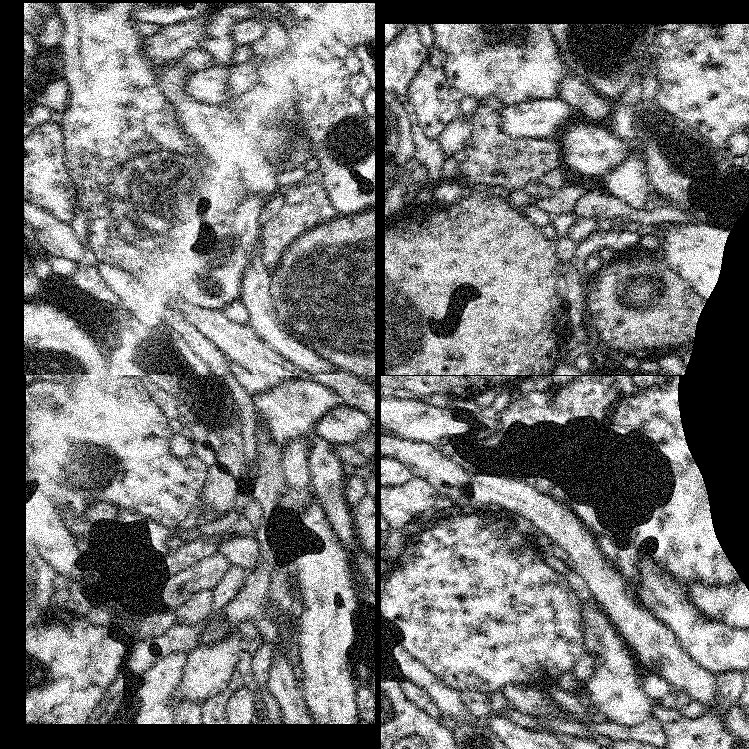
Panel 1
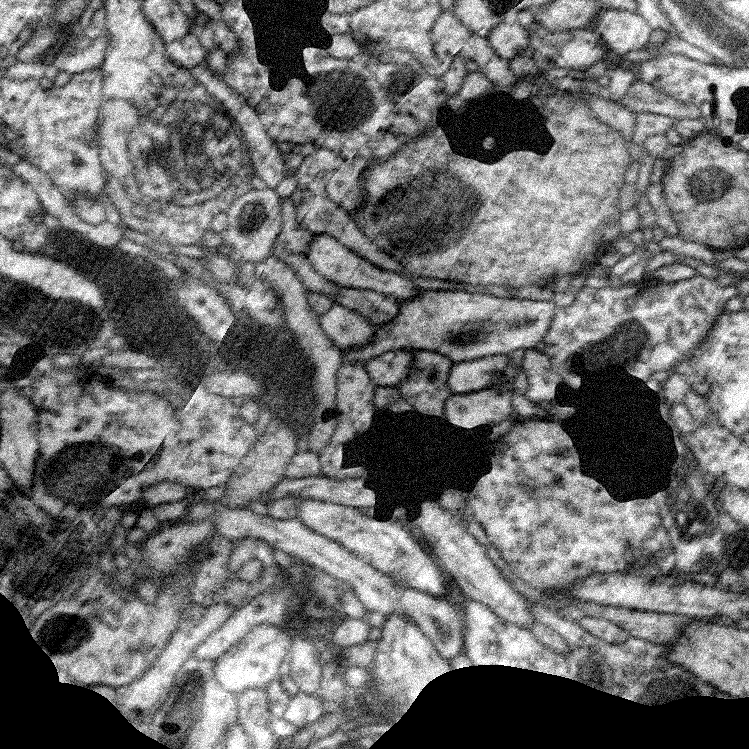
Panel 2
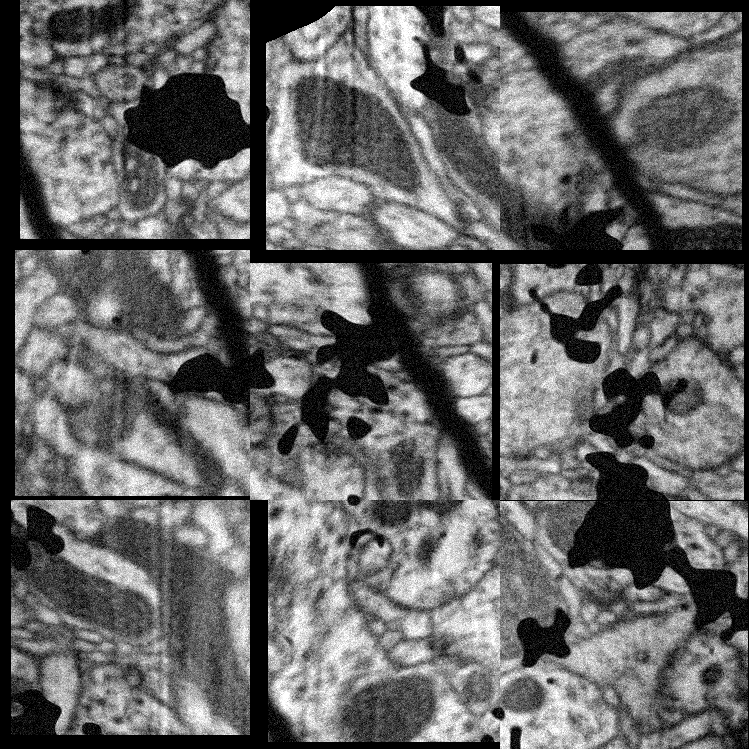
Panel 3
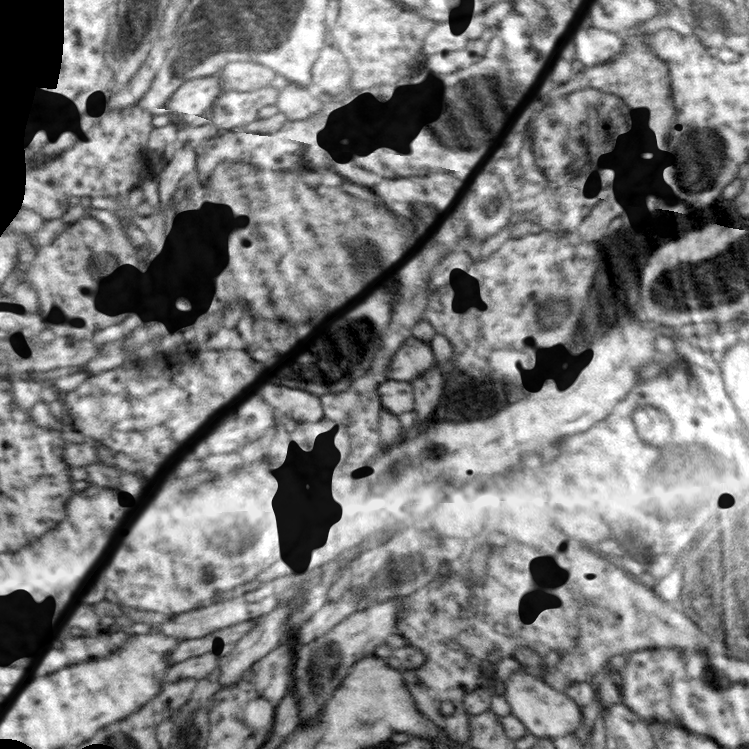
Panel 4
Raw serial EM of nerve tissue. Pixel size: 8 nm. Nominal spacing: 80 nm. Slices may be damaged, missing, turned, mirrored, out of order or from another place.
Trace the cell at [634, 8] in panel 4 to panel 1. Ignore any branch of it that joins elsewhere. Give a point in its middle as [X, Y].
[179, 38]

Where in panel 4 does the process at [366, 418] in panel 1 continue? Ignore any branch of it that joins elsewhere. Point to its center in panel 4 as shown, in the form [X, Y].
[394, 397]

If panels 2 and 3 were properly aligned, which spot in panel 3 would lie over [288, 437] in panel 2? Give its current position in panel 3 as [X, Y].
[57, 270]

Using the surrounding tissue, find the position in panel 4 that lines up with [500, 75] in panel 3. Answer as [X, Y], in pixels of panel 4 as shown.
[544, 233]

